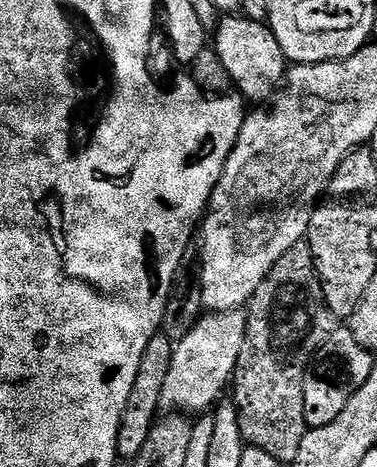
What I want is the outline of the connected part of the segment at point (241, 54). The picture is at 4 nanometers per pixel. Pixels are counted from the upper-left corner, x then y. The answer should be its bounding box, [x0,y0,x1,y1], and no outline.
[215,16,287,103]

